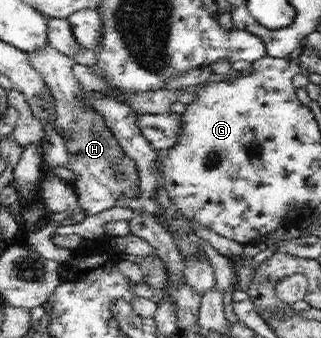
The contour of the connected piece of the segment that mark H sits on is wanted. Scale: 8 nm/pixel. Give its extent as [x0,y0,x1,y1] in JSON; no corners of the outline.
[29,46,140,215]

